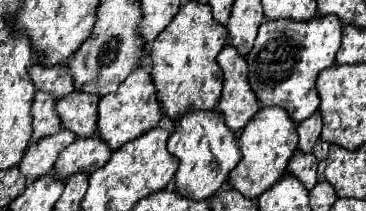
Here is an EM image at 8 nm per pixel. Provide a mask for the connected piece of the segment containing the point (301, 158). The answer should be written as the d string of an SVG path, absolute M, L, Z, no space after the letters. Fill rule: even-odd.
M296 152L288 164L288 172L298 178L306 190L312 190L316 184L316 158L314 154Z

